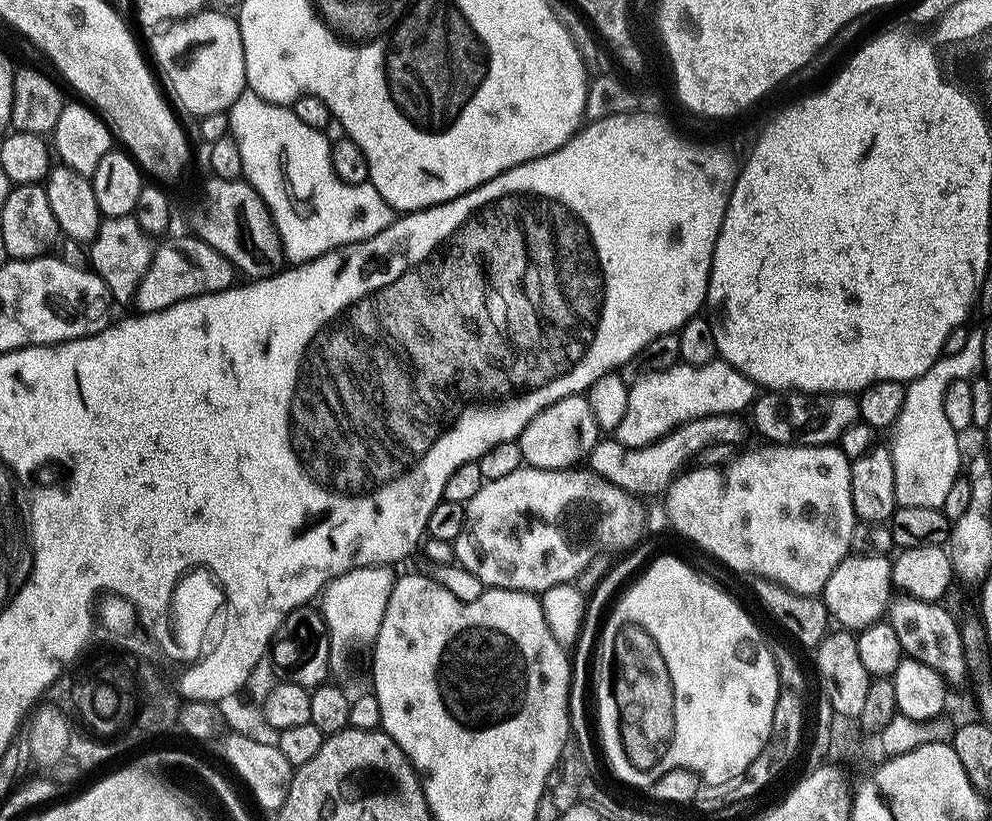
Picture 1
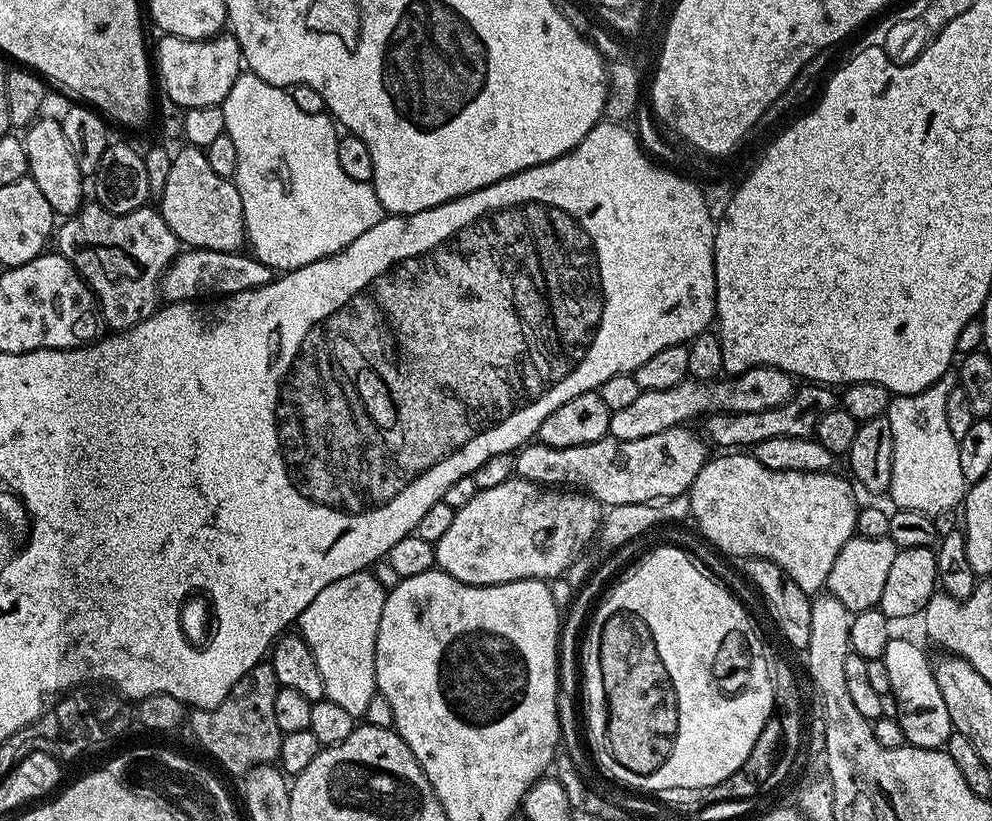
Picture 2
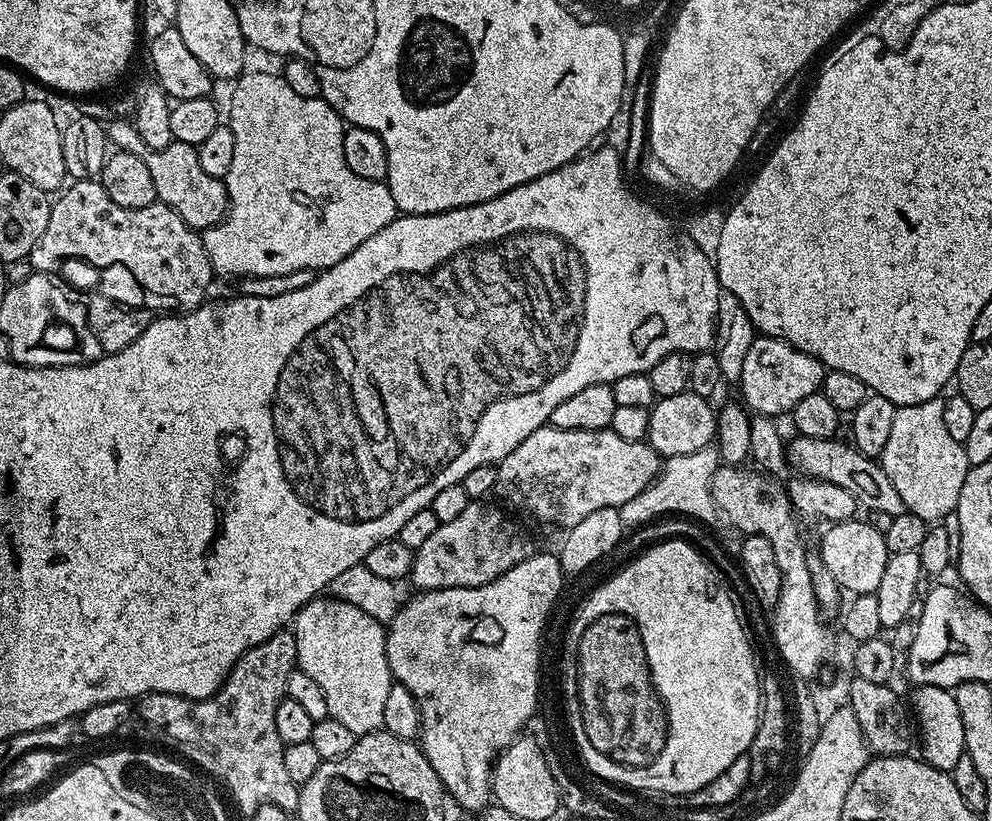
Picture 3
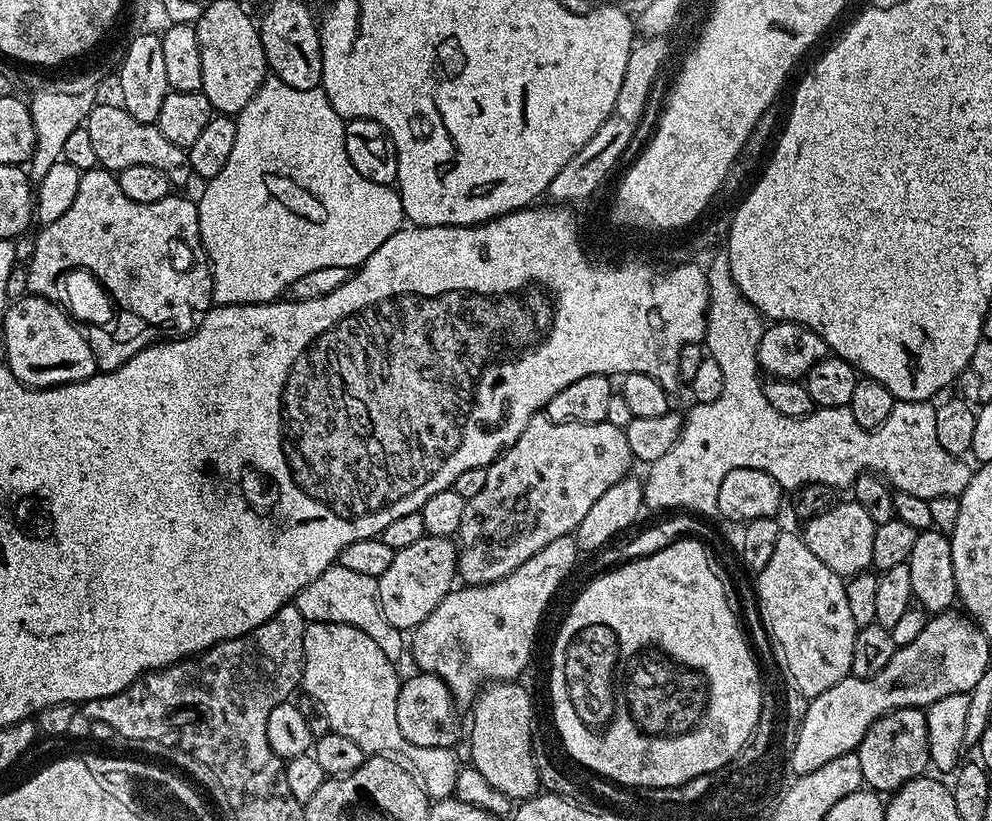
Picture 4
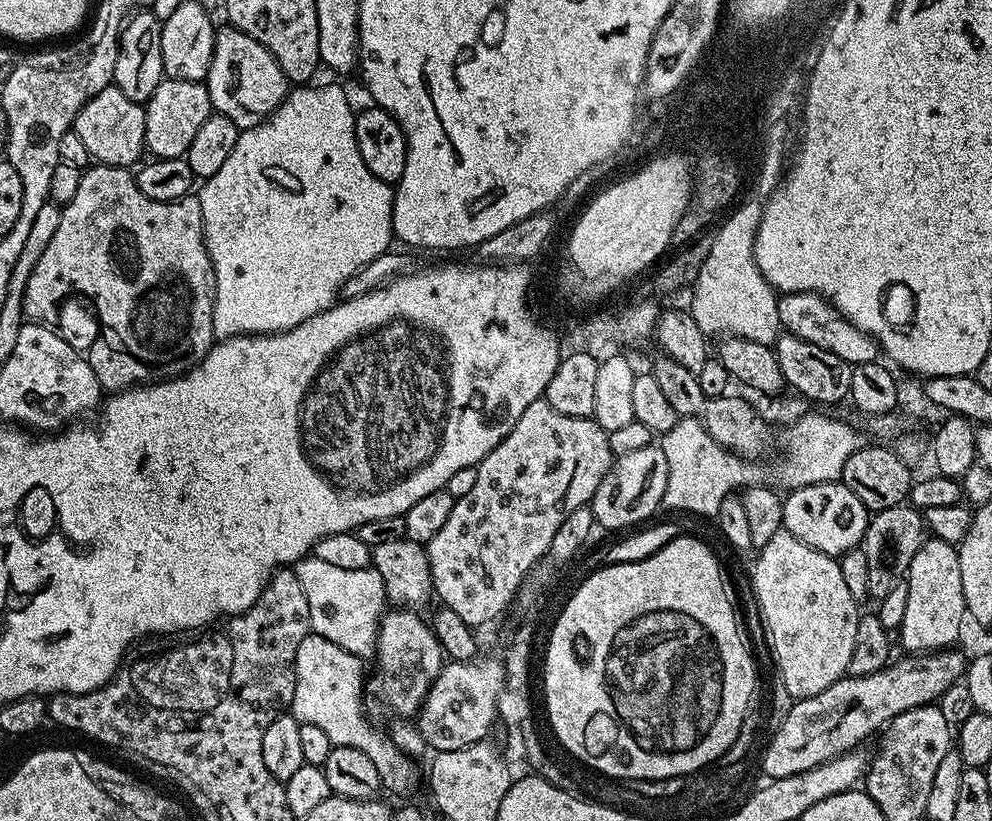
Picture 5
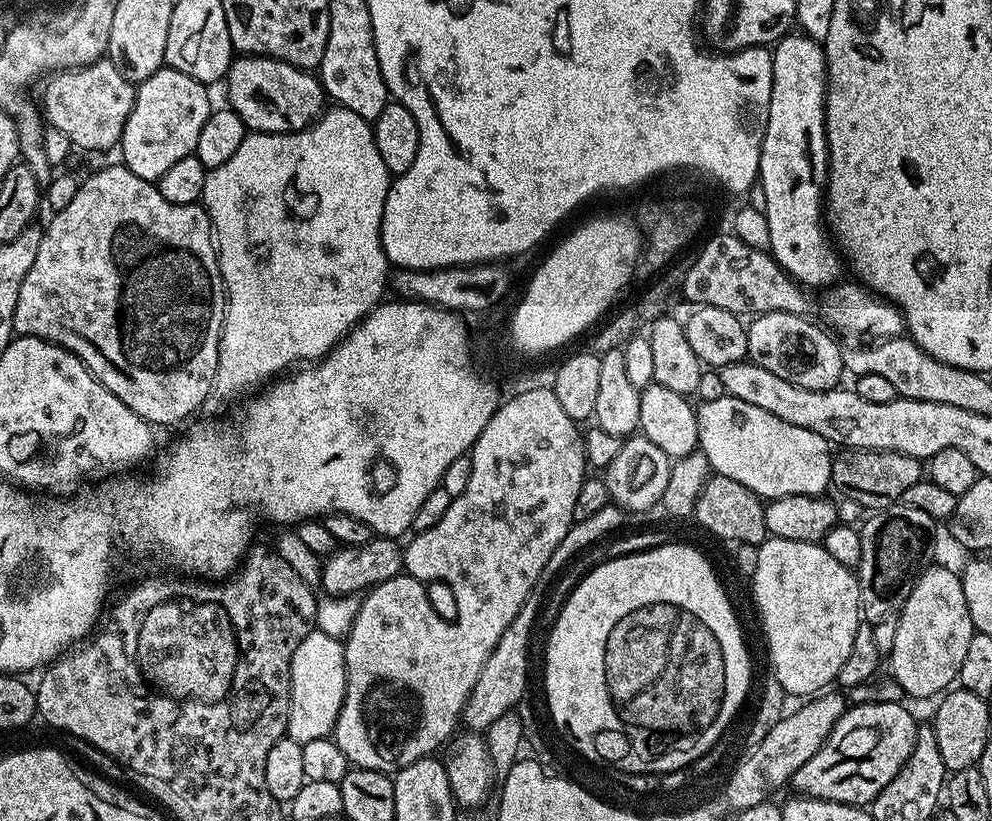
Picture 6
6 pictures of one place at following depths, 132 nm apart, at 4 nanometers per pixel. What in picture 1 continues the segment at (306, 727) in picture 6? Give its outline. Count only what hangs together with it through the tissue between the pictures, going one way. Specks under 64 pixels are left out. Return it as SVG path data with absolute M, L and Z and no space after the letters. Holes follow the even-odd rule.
M375 564L365 568L354 567L346 574L328 581L318 600L318 611L328 629L328 667L331 675L344 676L356 664L359 652L367 653L380 639L378 626L386 614L386 602L398 579L391 567ZM320 604L320 605L319 605Z

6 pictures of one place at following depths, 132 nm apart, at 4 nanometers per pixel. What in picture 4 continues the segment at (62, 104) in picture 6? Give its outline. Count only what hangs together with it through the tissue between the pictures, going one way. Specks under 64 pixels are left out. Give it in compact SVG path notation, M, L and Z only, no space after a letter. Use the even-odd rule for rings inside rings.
M96 103L90 110L86 127L94 145L97 165L113 174L119 174L126 166L154 166L170 177L176 186L186 183L190 177L187 151L174 146L174 142L170 142L155 124L138 122L138 118L130 115L119 103Z

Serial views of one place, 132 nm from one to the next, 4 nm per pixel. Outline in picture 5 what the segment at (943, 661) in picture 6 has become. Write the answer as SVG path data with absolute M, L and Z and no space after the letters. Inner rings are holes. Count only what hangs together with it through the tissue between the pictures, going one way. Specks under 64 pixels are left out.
M935 538L925 539L914 554L906 577L906 614L898 629L898 644L908 654L927 654L953 647L960 636L960 627L966 621L964 595L962 594L962 570L958 567L957 545L947 544Z

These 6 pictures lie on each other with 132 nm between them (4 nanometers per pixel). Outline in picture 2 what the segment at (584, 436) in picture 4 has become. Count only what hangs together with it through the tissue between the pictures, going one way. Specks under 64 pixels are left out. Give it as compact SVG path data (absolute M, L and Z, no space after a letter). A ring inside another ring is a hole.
M681 426L662 430L662 434L650 434L650 438L634 438L633 440L619 440L607 435L603 440L593 444L566 446L565 448L529 442L515 453L515 475L521 480L531 480L533 484L541 486L567 486L569 489L579 490L592 496L596 503L601 506L651 504L674 500L687 493L694 482L694 478L698 478L702 466L707 464L710 459L709 445L702 439L699 431L697 433L691 432L690 429L691 427Z

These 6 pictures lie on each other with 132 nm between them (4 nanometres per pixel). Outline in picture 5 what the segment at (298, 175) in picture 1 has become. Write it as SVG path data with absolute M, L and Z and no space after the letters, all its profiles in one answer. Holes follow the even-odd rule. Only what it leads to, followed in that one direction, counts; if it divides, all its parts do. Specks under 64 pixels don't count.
M324 84L321 88L313 86L296 86L288 93L288 97L273 110L271 116L253 128L245 128L240 133L238 142L234 142L234 151L226 163L218 169L218 174L207 177L198 188L198 199L202 206L202 222L204 223L204 245L210 254L210 262L216 275L216 297L214 298L214 337L217 341L227 340L230 336L245 334L263 334L265 332L285 332L306 318L314 318L314 314L326 311L337 303L340 287L350 278L350 274L358 274L366 262L374 262L378 254L389 251L393 243L392 235L392 197L393 185L382 182L366 170L366 162L362 162L362 154L358 154L358 142L354 138L354 122L356 112L348 101L348 96L336 84Z

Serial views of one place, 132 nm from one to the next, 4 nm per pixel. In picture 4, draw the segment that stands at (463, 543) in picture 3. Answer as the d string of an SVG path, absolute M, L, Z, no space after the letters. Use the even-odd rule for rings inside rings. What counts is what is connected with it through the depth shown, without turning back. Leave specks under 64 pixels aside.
M425 535L418 542L396 549L394 562L377 579L377 598L390 626L415 630L432 613L434 606L451 592L458 580L457 545L446 536Z

